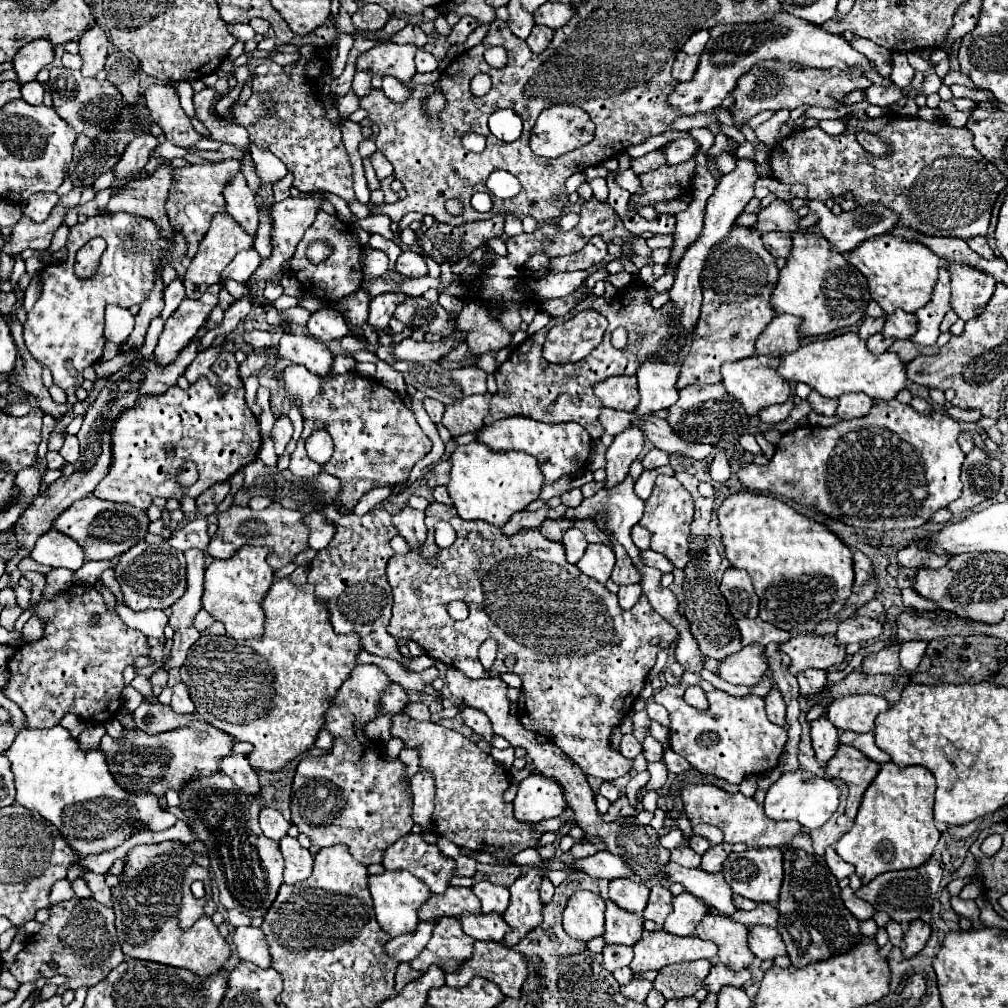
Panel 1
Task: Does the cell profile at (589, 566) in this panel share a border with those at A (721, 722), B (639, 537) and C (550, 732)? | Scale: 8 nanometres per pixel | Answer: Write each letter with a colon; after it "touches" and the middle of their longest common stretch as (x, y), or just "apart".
A: apart
B: apart
C: touches (588, 575)

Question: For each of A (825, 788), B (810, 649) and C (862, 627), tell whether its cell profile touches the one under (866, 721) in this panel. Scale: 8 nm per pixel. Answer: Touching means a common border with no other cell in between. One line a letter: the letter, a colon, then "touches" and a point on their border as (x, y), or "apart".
A: apart
B: apart
C: apart

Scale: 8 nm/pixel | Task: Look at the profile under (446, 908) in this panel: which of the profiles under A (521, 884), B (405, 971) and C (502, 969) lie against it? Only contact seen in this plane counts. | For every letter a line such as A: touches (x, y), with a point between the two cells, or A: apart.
A: apart
B: apart
C: apart

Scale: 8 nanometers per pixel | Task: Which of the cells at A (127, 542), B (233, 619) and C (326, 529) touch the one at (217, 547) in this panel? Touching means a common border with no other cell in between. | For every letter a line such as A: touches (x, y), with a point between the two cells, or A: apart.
A: apart
B: touches (242, 547)
C: touches (307, 530)

